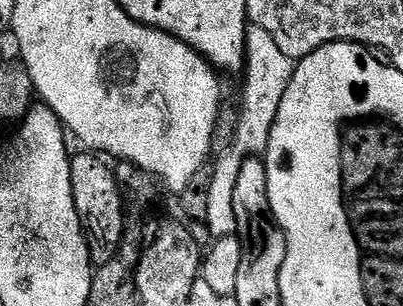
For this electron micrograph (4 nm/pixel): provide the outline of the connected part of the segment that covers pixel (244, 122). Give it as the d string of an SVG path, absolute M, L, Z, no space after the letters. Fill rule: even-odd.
M249 26L246 33L246 49L244 50L244 88L240 91L238 102L238 133L234 133L234 145L225 155L215 160L214 169L218 174L217 183L210 187L210 205L206 208L206 226L213 231L213 236L236 235L234 207L232 206L232 190L238 182L238 169L247 159L263 156L268 149L270 129L274 129L274 117L278 117L278 105L282 105L282 97L286 93L286 85L294 77L296 63L277 43L270 38L266 29Z

